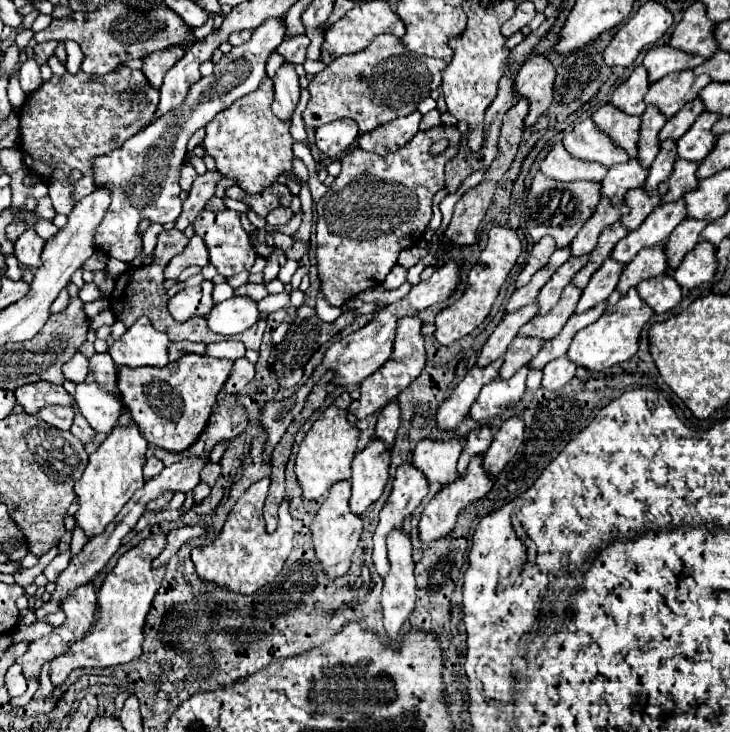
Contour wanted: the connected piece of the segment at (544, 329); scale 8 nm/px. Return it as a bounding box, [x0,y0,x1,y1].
[518,284,582,342]

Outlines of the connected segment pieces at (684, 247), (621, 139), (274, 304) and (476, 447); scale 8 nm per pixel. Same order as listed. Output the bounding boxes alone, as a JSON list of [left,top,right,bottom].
[[664,218,708,274],[592,104,640,158],[258,292,290,314],[458,424,492,476]]

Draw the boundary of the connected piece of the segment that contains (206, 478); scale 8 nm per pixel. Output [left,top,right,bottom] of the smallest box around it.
[200,464,220,486]

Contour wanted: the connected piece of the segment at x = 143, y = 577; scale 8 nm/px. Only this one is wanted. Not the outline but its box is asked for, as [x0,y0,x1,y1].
[50,526,204,688]

